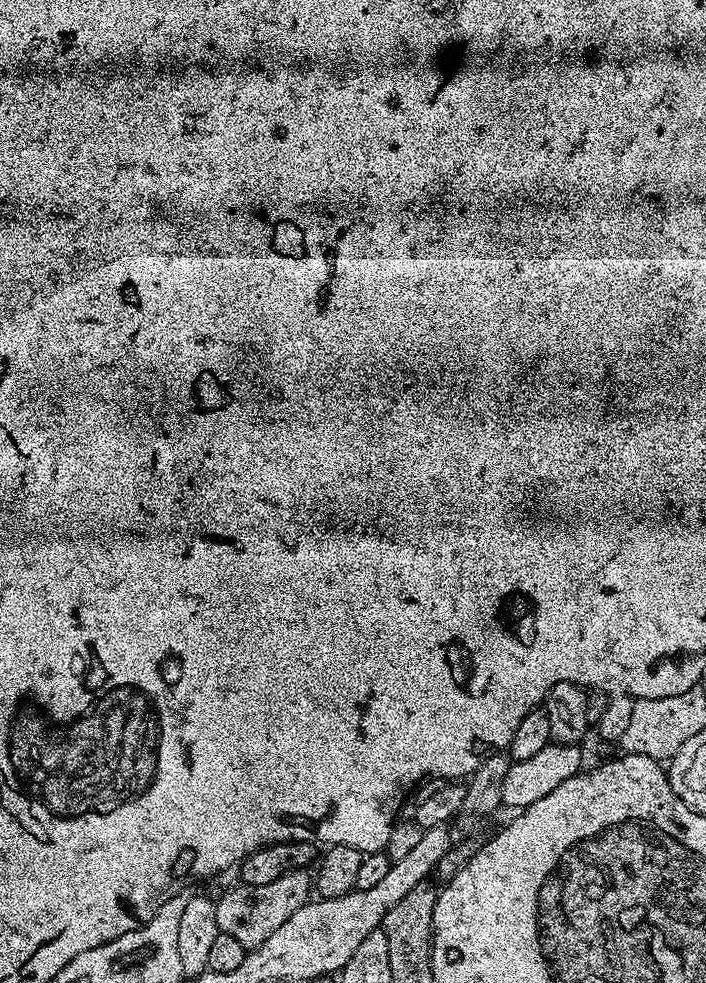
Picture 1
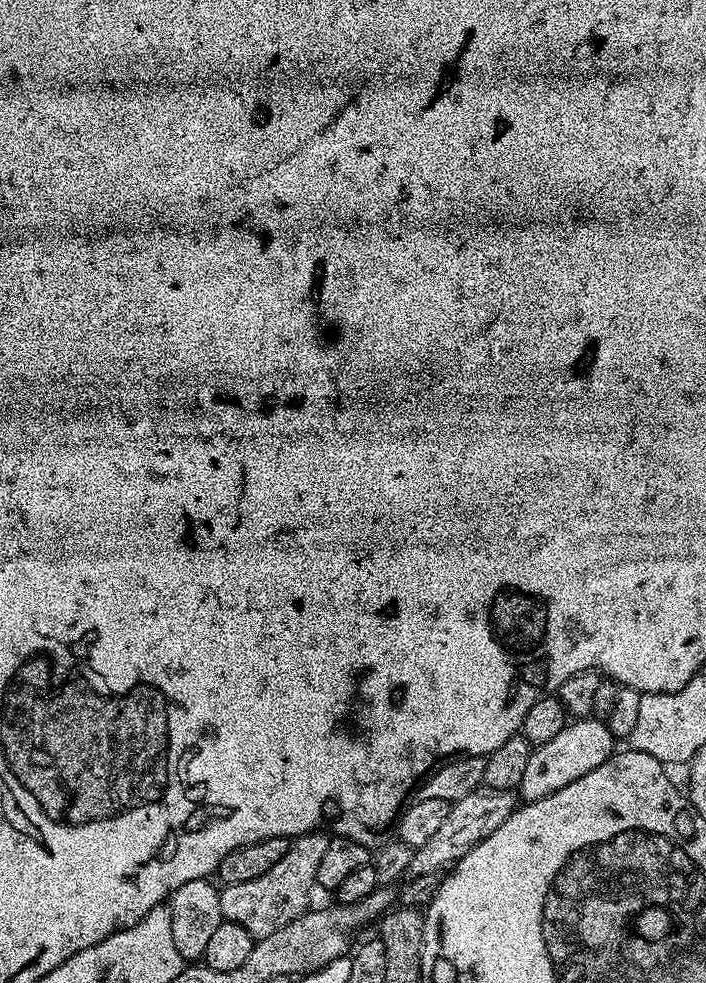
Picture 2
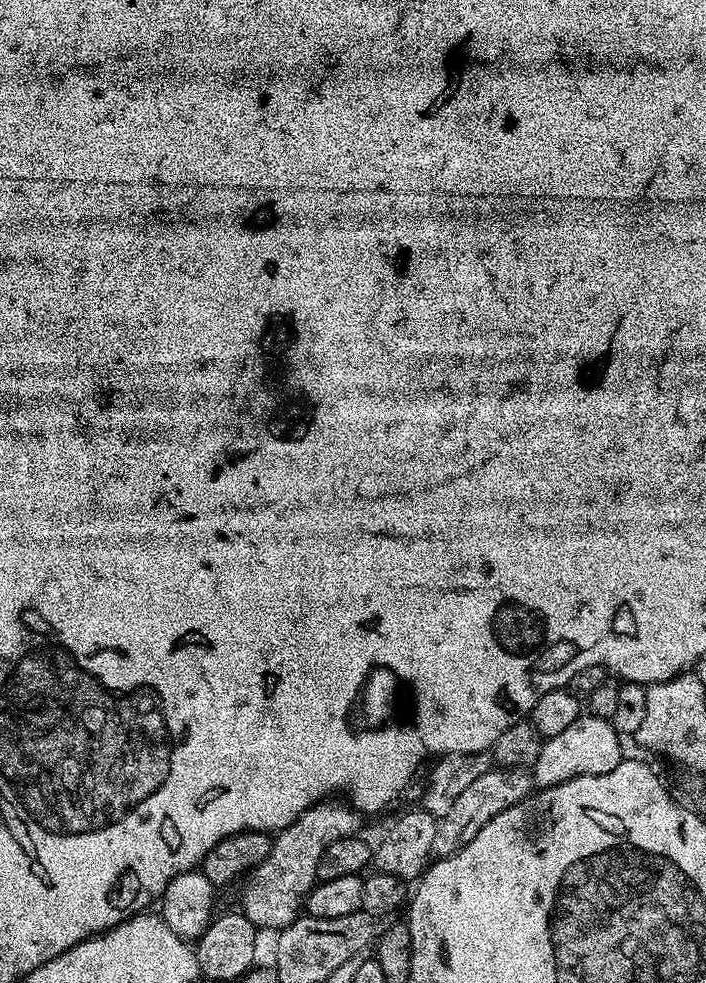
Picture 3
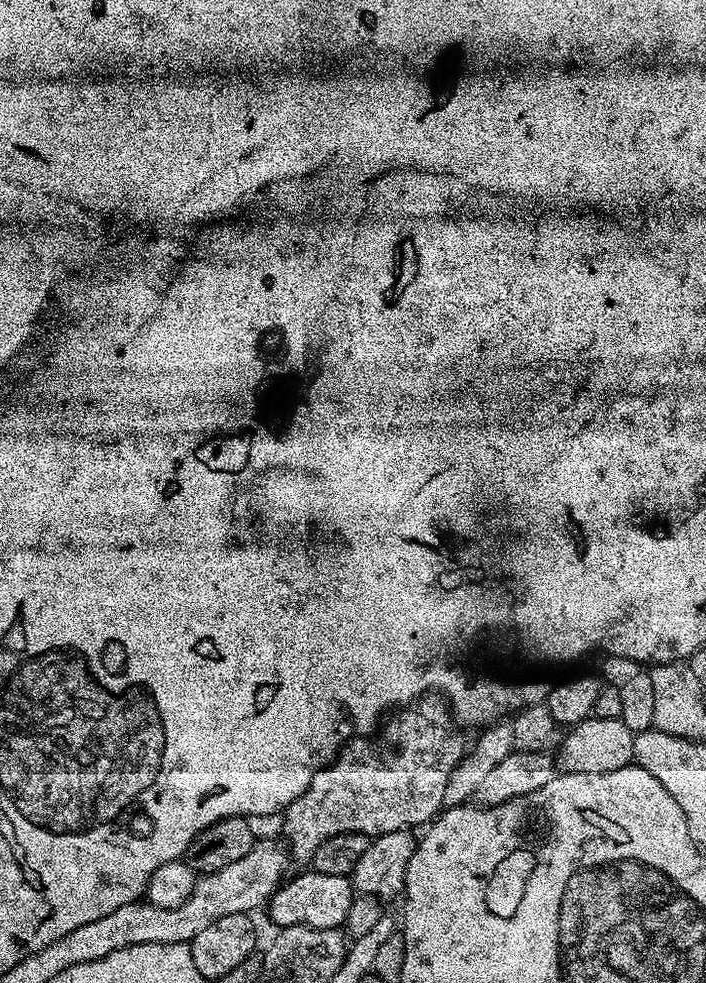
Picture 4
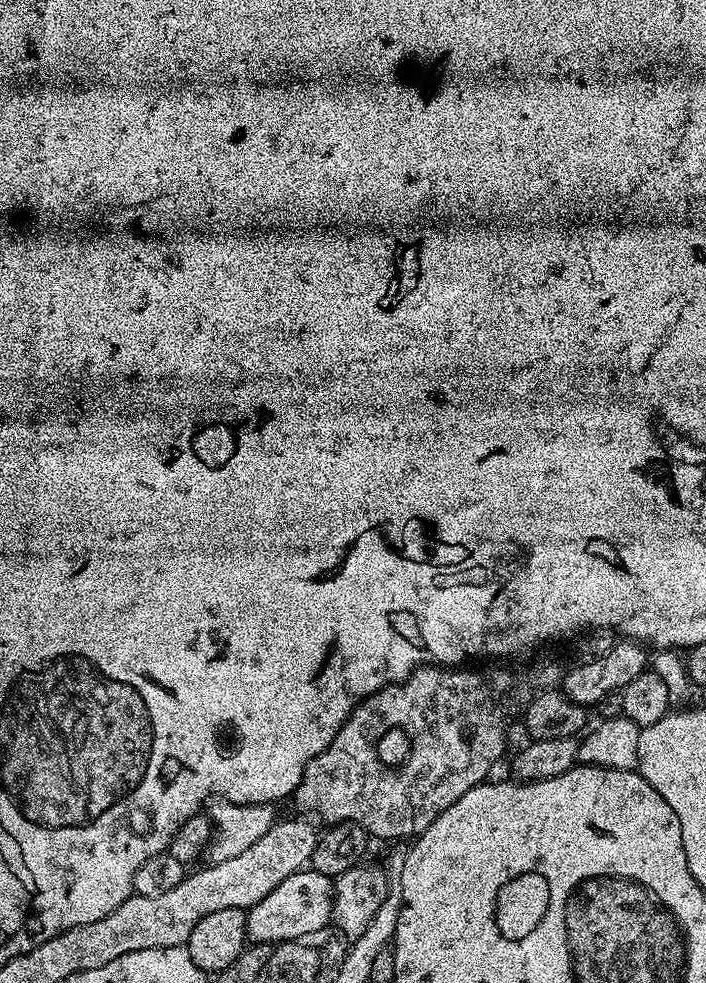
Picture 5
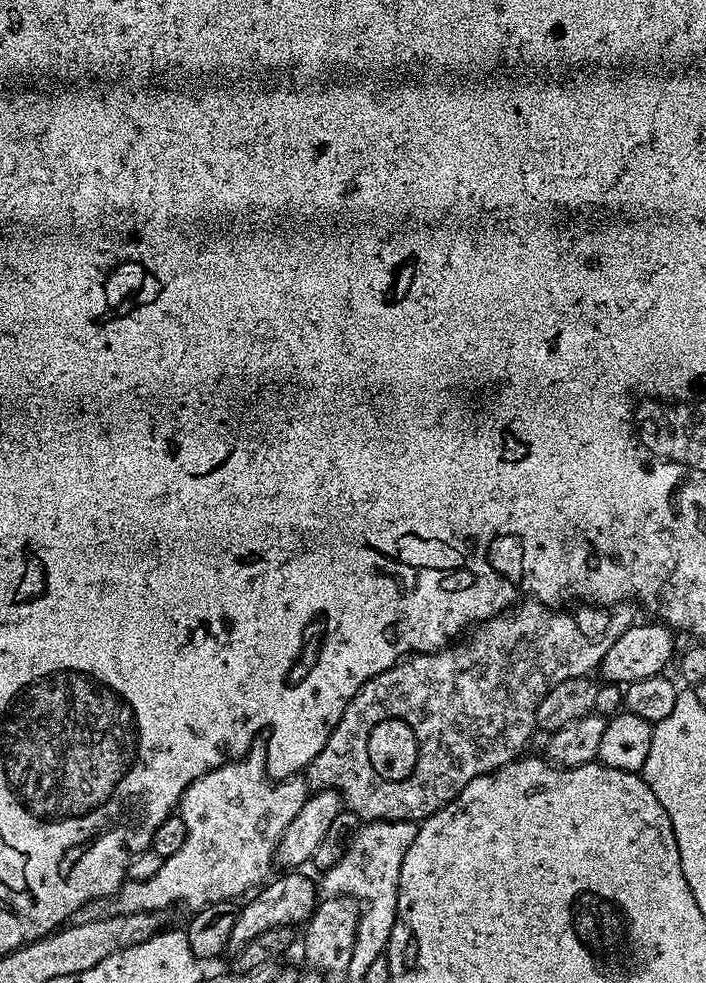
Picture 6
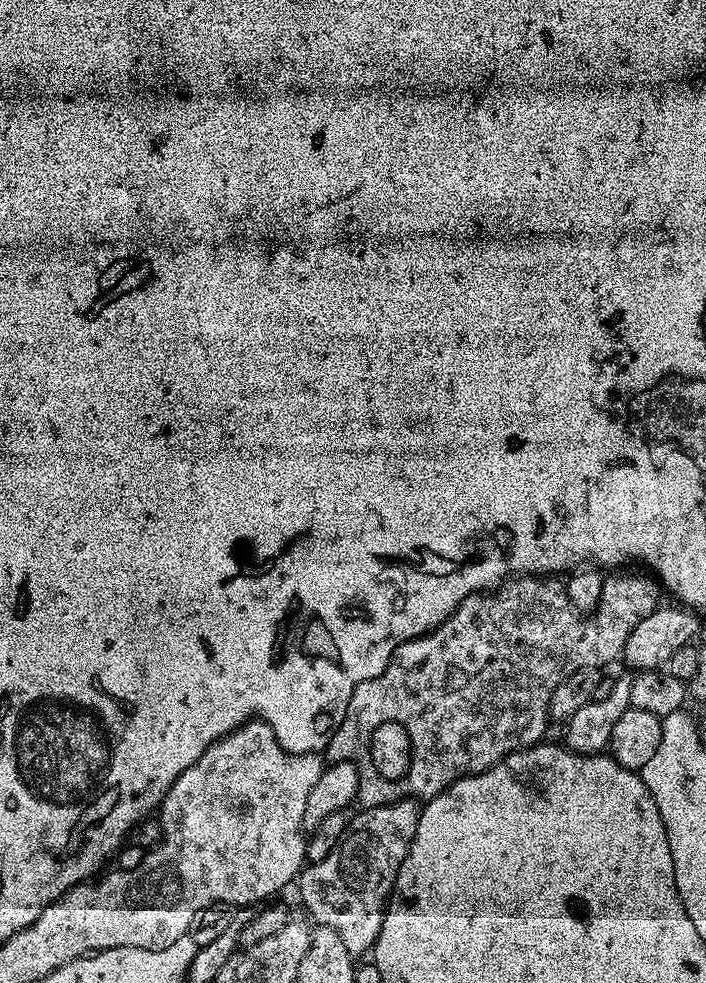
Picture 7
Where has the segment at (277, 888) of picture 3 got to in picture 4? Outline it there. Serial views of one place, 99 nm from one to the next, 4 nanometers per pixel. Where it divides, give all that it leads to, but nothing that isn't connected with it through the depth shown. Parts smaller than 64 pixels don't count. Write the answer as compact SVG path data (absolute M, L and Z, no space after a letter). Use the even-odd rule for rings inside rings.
M425 694L413 704L393 711L383 721L383 728L388 736L400 736L397 752L380 756L371 739L347 741L336 753L335 760L318 769L310 786L284 809L283 839L293 861L311 861L314 850L326 838L334 838L334 834L357 832L375 838L391 831L416 830L419 824L427 825L440 815L446 782L466 753L464 736L460 733L463 731L454 723L448 701L439 694ZM426 742L428 754L422 754Z

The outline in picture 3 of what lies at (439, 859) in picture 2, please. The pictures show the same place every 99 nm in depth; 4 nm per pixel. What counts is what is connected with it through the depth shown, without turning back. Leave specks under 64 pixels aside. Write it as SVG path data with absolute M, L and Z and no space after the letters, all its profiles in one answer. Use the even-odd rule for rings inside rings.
M520 766L514 768L491 767L454 800L454 804L447 814L439 817L431 855L436 858L449 856L460 848L466 847L474 838L474 834L478 834L478 830L482 830L482 826L486 826L486 822L490 822L490 818L502 814L502 810L510 810L510 806L521 804L526 797L532 795L533 791L534 781L531 771Z

